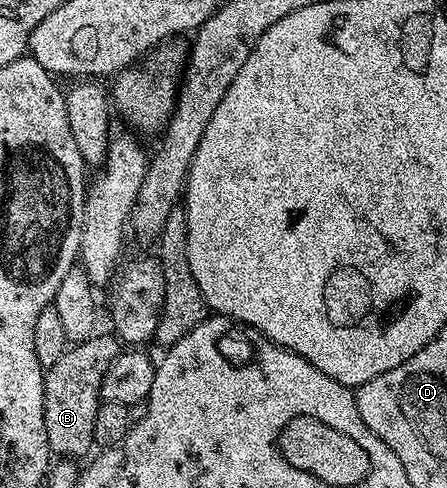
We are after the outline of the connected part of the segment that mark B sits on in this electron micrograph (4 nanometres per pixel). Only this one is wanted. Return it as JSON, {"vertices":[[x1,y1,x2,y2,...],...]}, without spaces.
{"vertices":[[96,334,85,342,68,347,67,351,53,362,51,368,43,373,43,413,45,414,45,434,47,444,52,453,59,458,76,458,83,456,93,448,93,421,97,418,97,410,101,403,101,382,105,378,105,370,113,366,113,358,117,358,121,351,121,344,114,335,102,336]]}

